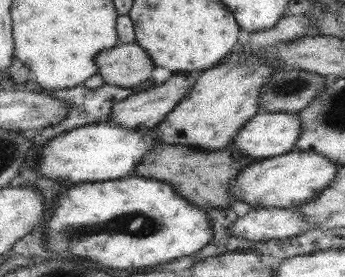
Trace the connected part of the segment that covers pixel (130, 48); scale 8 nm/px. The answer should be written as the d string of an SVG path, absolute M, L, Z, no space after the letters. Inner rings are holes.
M135 42L131 44L119 43L111 49L101 50L96 55L95 61L97 73L99 73L105 84L131 88L132 90L137 90L148 82L147 78L149 78L154 67L145 50L141 49Z

